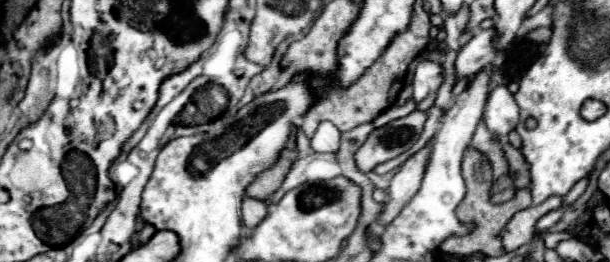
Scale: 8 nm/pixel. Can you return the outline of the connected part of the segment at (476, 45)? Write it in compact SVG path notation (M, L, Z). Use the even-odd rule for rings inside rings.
M483 30L479 36L473 36L459 52L455 60L455 76L457 80L469 78L477 74L481 68L491 64L491 60L497 60L499 54L493 50L493 36L495 30Z

